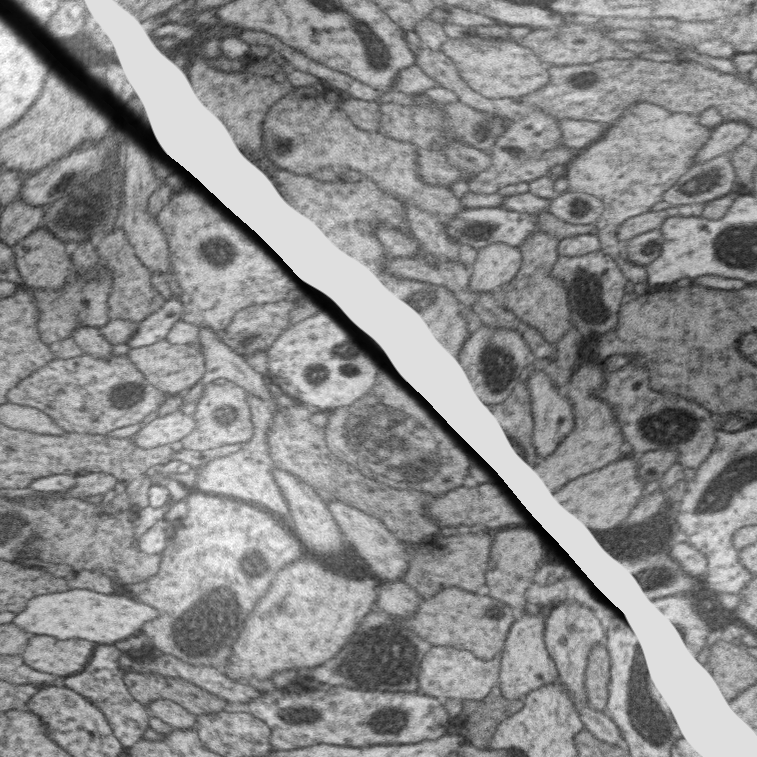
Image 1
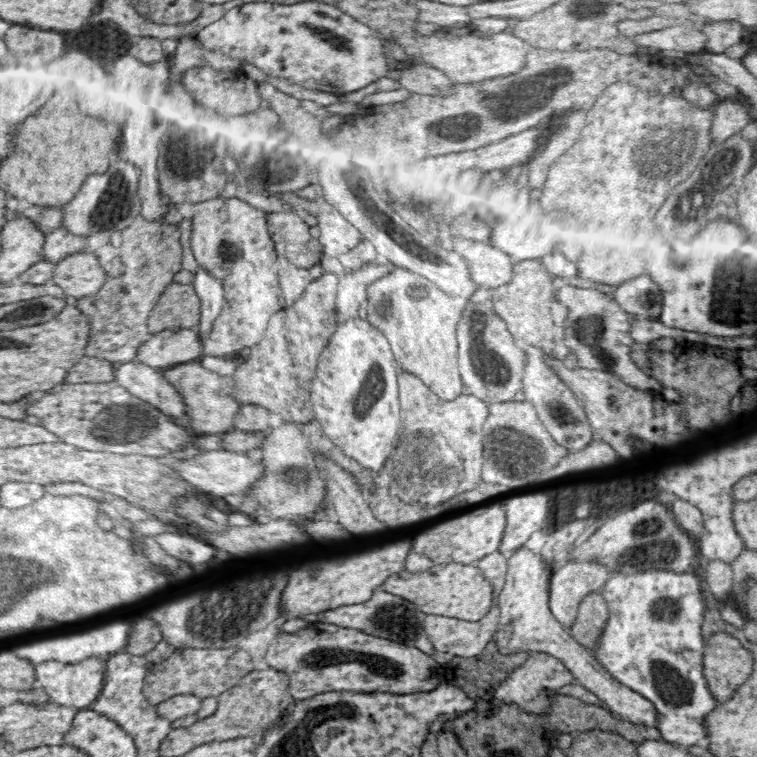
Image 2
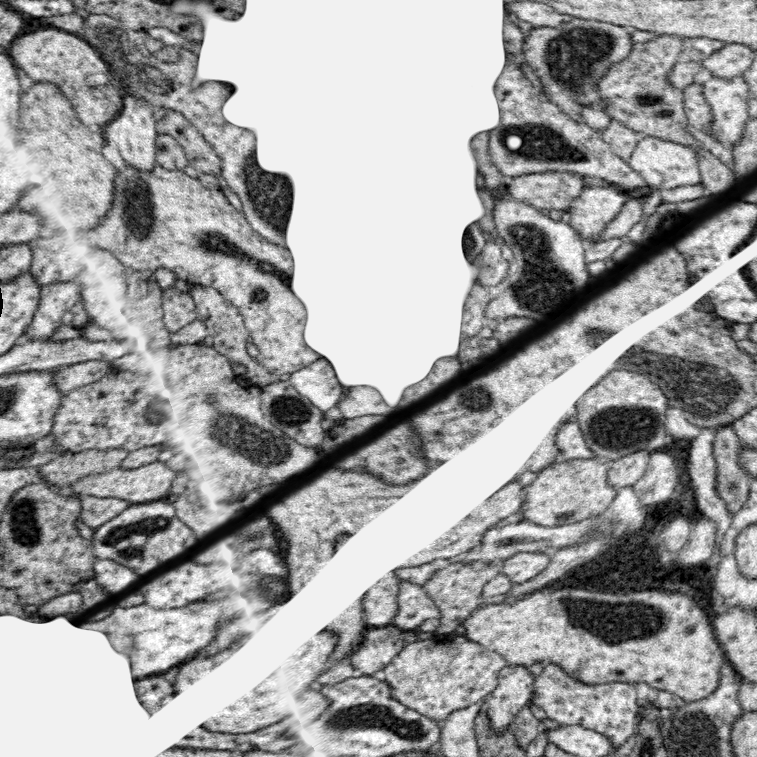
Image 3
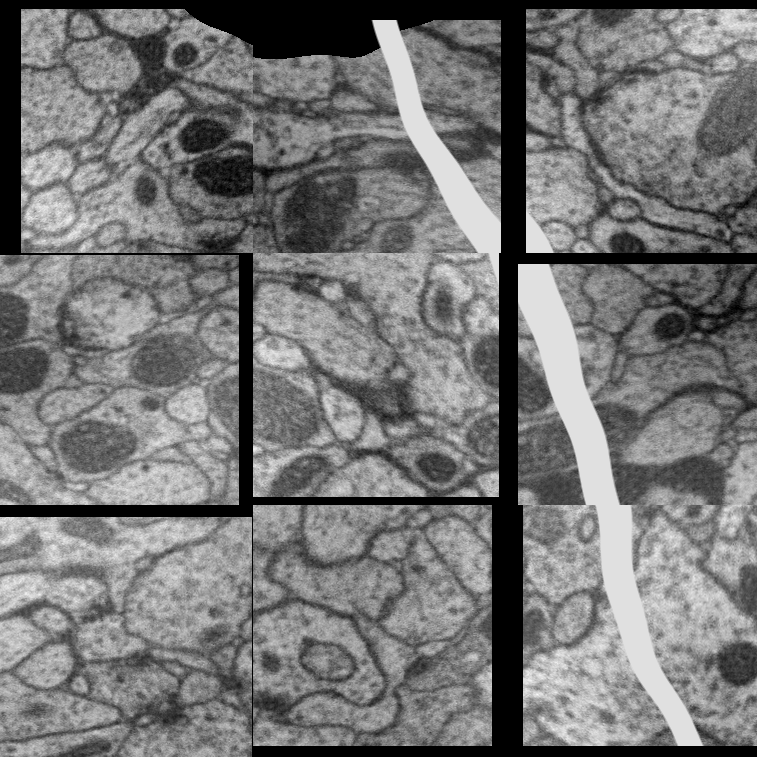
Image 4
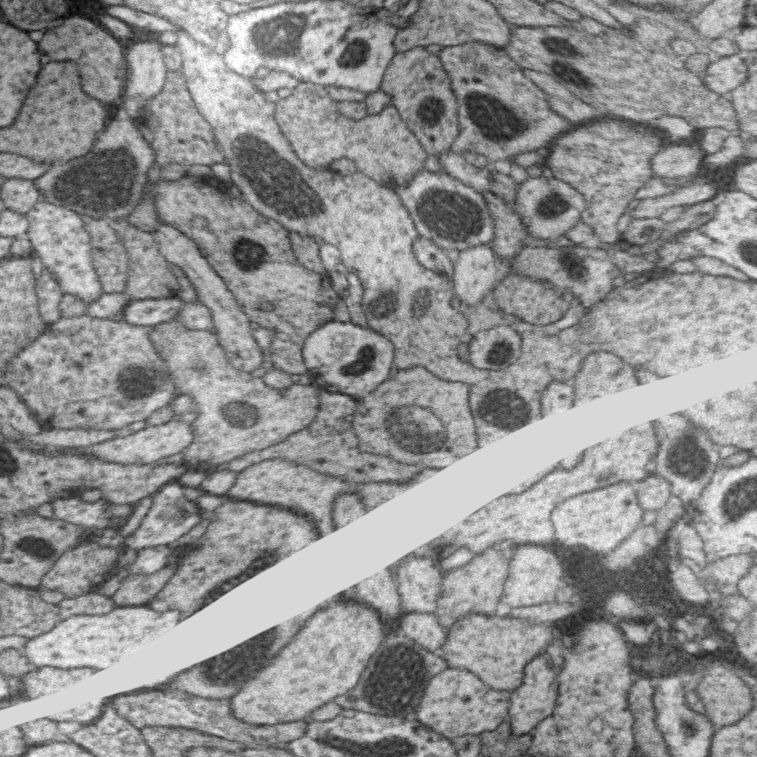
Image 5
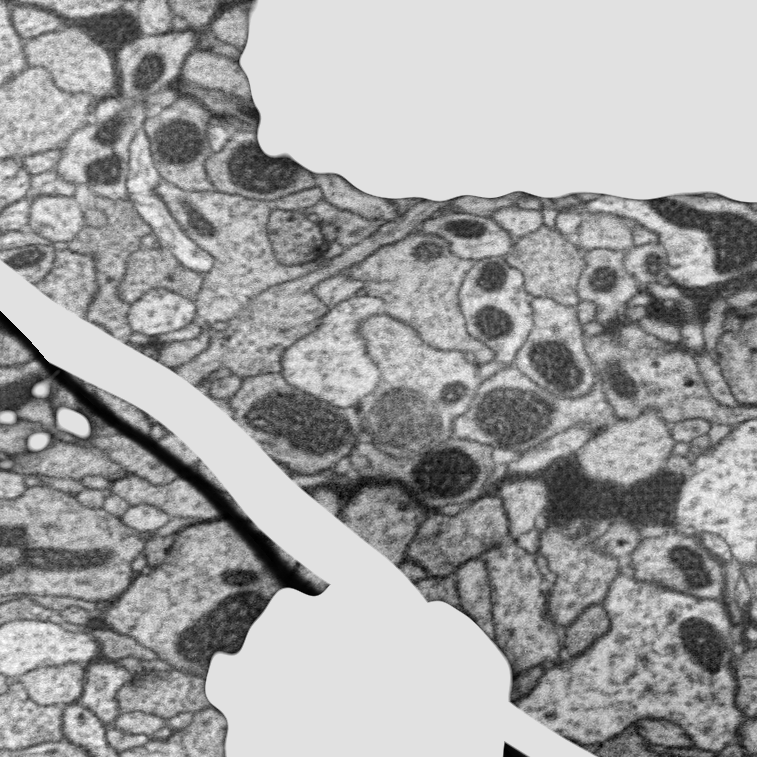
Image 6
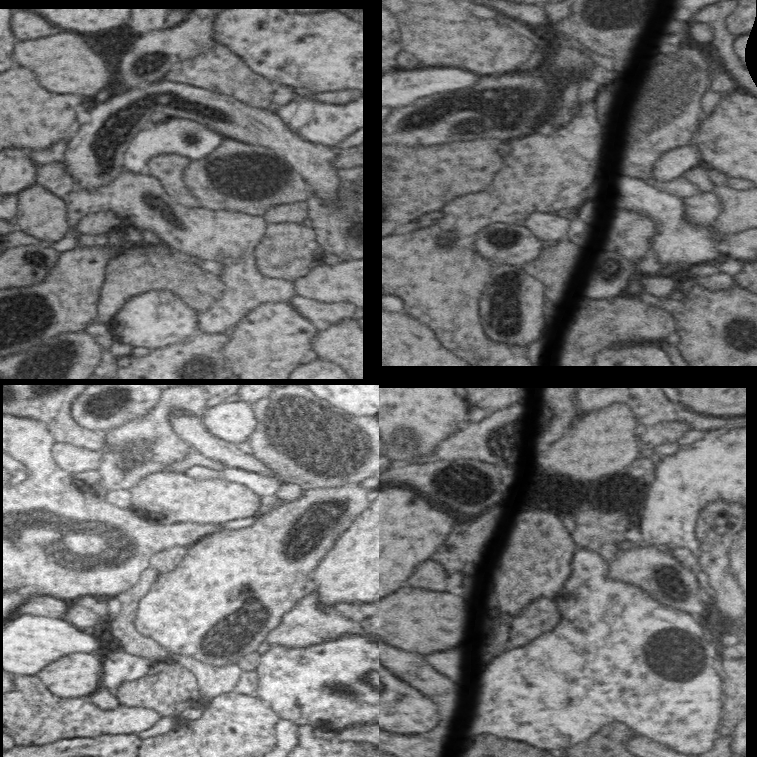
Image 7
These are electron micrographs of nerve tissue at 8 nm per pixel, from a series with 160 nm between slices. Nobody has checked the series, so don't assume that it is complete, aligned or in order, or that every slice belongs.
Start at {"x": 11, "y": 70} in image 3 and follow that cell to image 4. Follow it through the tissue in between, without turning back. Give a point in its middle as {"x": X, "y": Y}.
{"x": 34, "y": 32}

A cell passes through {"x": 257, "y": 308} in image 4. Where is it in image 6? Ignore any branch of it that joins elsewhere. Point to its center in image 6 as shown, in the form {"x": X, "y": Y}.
{"x": 421, "y": 393}

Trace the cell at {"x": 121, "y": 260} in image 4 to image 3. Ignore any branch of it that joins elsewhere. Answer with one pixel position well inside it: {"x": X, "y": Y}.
{"x": 177, "y": 311}

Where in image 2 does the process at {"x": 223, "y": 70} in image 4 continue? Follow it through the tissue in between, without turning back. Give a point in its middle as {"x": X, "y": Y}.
{"x": 232, "y": 92}

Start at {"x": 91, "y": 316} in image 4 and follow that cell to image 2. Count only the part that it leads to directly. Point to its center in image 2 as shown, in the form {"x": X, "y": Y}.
{"x": 165, "y": 350}

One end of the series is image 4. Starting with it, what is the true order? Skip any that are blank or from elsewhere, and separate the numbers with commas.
4, 7, 6, 2, 1, 5, 3

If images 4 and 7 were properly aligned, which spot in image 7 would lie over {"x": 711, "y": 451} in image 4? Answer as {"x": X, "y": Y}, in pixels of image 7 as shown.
{"x": 637, "y": 457}

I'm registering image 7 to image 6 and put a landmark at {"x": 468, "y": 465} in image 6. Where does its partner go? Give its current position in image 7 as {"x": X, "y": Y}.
{"x": 477, "y": 488}

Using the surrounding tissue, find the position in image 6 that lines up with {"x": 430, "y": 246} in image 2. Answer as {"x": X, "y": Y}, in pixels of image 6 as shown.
{"x": 445, "y": 220}

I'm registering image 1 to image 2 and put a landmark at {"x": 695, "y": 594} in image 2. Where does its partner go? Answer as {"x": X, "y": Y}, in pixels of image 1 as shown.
{"x": 709, "y": 615}

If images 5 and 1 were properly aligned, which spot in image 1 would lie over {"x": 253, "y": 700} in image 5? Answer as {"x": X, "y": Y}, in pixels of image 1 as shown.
{"x": 230, "y": 669}

